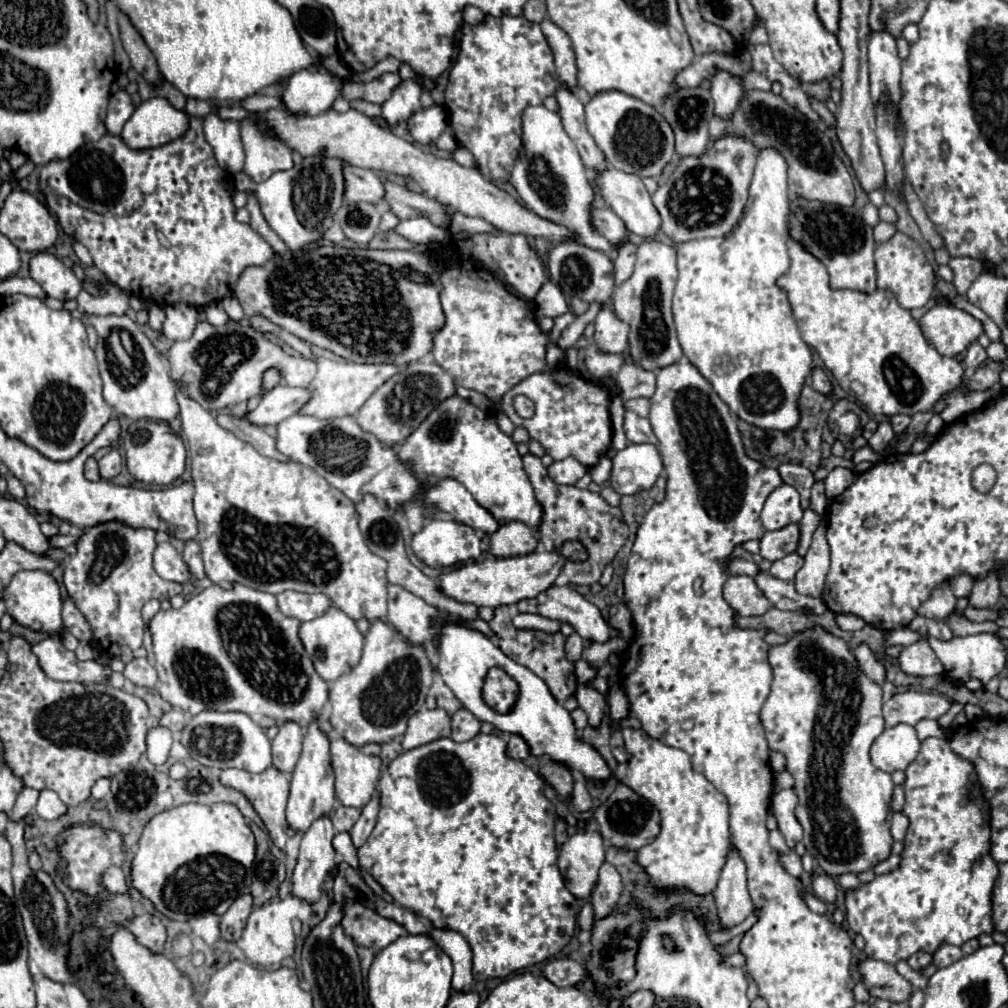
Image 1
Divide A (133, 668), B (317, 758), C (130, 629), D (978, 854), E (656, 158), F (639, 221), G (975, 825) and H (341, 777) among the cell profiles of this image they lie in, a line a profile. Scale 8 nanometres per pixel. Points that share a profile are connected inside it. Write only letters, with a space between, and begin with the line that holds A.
A
B
C
D G
E
F
H

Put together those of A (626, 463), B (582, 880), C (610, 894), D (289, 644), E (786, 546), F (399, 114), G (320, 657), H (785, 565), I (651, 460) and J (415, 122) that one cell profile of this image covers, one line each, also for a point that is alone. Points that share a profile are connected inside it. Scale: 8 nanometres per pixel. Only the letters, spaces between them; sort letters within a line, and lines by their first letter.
A I
B
C
D
E
F
G
H
J

